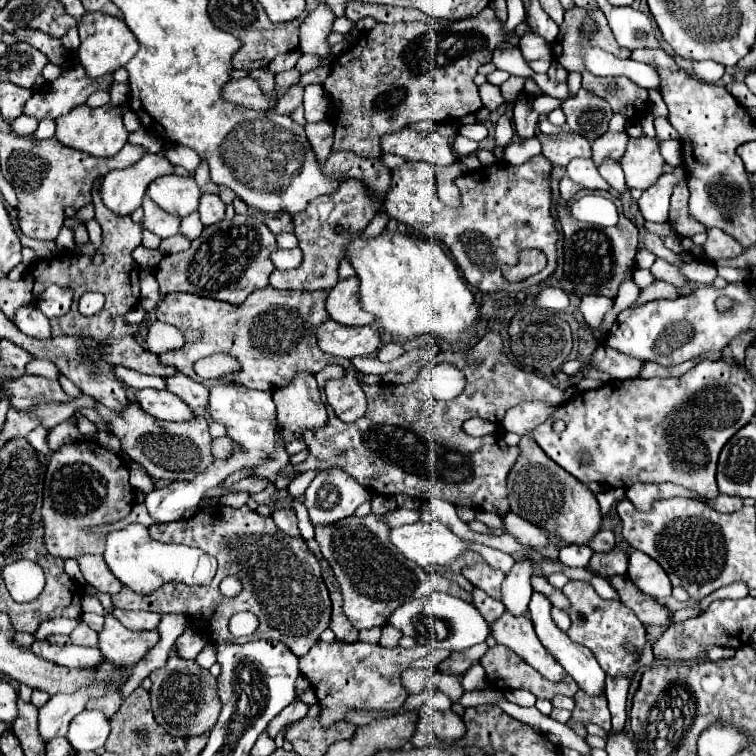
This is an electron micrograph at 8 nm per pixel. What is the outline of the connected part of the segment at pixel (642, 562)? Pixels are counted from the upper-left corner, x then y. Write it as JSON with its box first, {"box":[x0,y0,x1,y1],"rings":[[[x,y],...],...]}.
{"box":[628,550,672,598],"rings":[[[632,550],[628,558],[628,576],[644,594],[652,594],[654,598],[670,596],[672,584],[658,562],[652,562],[652,558],[638,550]]]}

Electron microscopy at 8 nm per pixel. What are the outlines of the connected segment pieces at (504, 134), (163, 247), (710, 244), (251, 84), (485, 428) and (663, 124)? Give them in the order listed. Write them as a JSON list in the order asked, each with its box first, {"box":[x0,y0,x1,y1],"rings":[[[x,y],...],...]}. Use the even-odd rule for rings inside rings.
[{"box":[494,114,514,160],"rings":[[[502,114],[500,122],[496,124],[496,150],[494,150],[494,156],[500,160],[502,158],[502,152],[504,152],[504,146],[510,144],[514,136],[514,130],[512,130],[512,122],[510,122],[510,116],[508,114]]]},{"box":[160,234,190,254],"rings":[[[176,234],[176,236],[170,236],[166,240],[162,240],[160,244],[160,252],[162,254],[170,254],[170,252],[182,252],[190,246],[190,240],[184,236],[184,234]]]},{"box":[702,228,742,262],"rings":[[[718,228],[708,230],[708,238],[702,244],[702,248],[704,248],[704,256],[710,258],[712,262],[722,260],[722,258],[736,258],[738,254],[742,254],[740,244]]]},{"box":[222,76,270,110],"rings":[[[250,76],[238,78],[238,80],[228,80],[222,88],[222,98],[226,102],[232,102],[234,106],[252,108],[252,110],[268,110],[268,106],[270,106],[270,102],[262,94],[258,82],[252,80]]]},{"box":[464,418,498,436],"rings":[[[470,418],[464,422],[464,432],[470,436],[486,436],[486,434],[494,434],[498,430],[496,424],[486,422],[482,418]]]},{"box":[654,118,678,140],"rings":[[[656,118],[654,120],[654,126],[656,126],[656,138],[660,138],[660,140],[678,138],[676,130],[672,130],[672,124],[666,118]]]}]

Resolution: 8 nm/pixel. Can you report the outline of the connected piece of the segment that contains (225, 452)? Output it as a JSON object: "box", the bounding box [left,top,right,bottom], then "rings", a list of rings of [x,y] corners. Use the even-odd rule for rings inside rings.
{"box":[214,436,236,458],"rings":[[[222,436],[222,438],[214,440],[214,454],[216,454],[216,458],[232,456],[234,448],[236,448],[236,442],[230,436]]]}

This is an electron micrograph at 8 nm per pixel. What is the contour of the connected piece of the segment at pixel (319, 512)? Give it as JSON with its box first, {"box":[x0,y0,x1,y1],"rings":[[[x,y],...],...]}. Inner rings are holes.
{"box":[304,468,370,526],"rings":[[[338,468],[318,474],[304,492],[304,506],[314,526],[328,526],[352,516],[366,500],[370,500],[370,492]]]}

